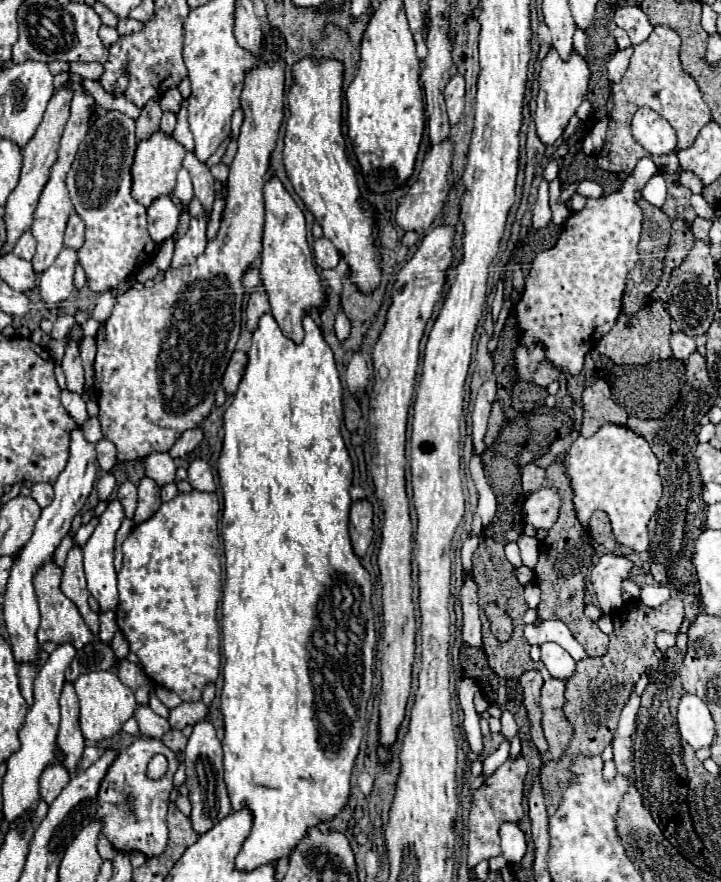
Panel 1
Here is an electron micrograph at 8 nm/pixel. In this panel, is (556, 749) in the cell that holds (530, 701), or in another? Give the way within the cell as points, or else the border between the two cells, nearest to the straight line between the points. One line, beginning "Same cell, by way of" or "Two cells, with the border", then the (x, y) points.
Two cells, with the border (543, 674), (544, 686), (542, 686), (541, 689), (540, 708), (542, 711), (542, 730), (544, 736), (546, 737), (546, 742), (548, 743), (547, 754)

